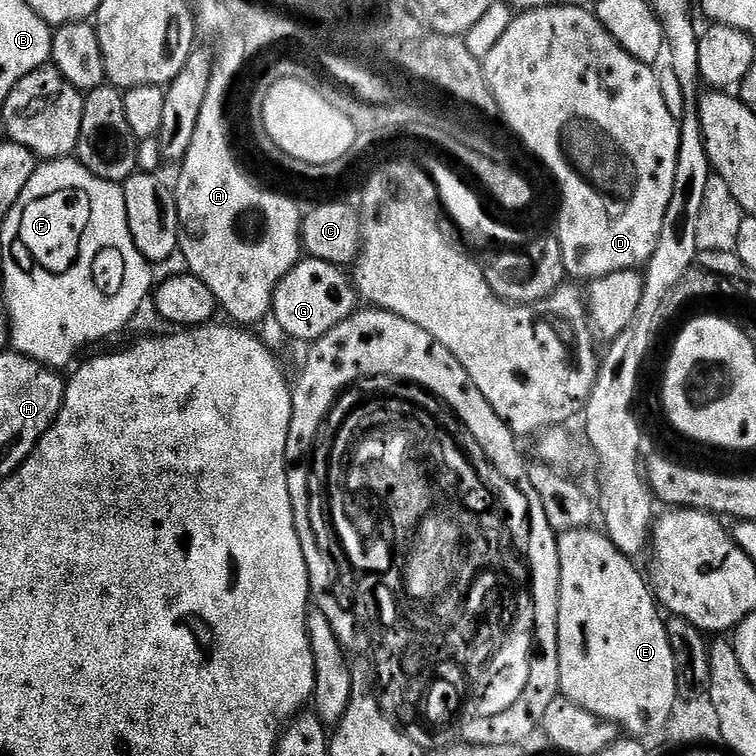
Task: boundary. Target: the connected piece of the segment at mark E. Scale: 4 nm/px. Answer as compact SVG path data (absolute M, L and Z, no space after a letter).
M595 527L579 528L569 532L559 533L557 539L558 562L560 563L560 605L558 606L558 658L560 659L560 690L563 699L574 702L590 714L598 714L604 720L617 724L625 733L636 738L648 738L651 732L659 733L670 718L678 703L676 690L676 667L674 652L670 650L670 640L664 629L665 617L656 603L656 597L649 581L640 572L636 572L633 561L614 546L614 542L603 531Z

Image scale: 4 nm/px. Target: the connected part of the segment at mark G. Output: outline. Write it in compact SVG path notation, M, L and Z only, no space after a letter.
M311 258L301 259L299 264L295 264L282 278L282 282L276 285L276 293L272 299L271 315L276 316L276 324L288 336L293 336L296 340L306 340L313 342L326 335L332 327L338 326L347 316L351 315L358 308L358 293L356 285L350 279L343 267L331 264L325 260L314 260Z

